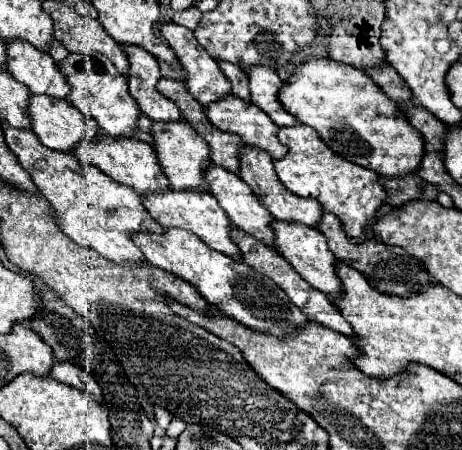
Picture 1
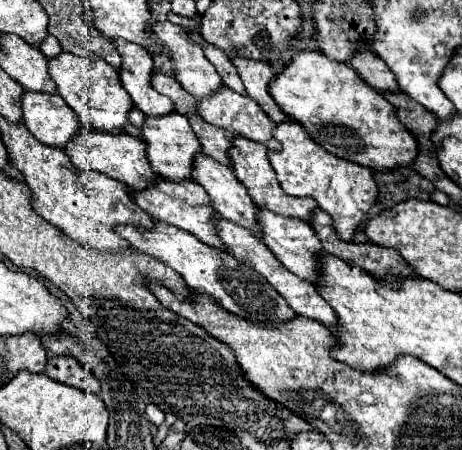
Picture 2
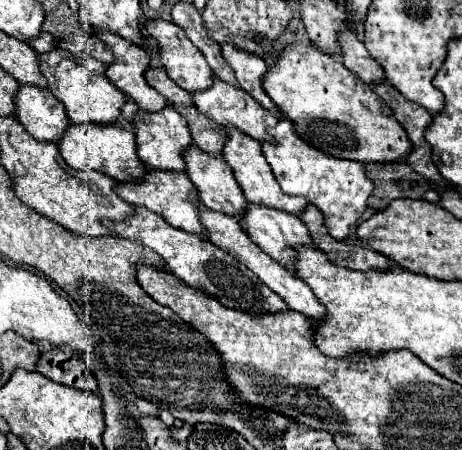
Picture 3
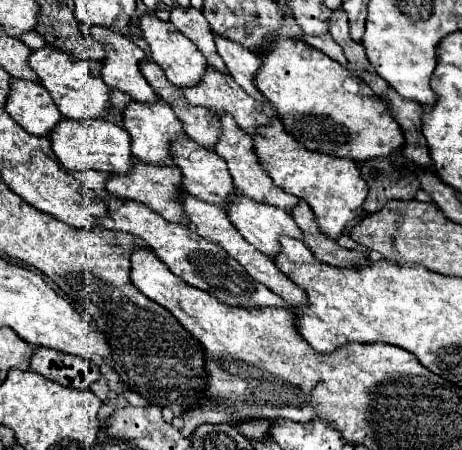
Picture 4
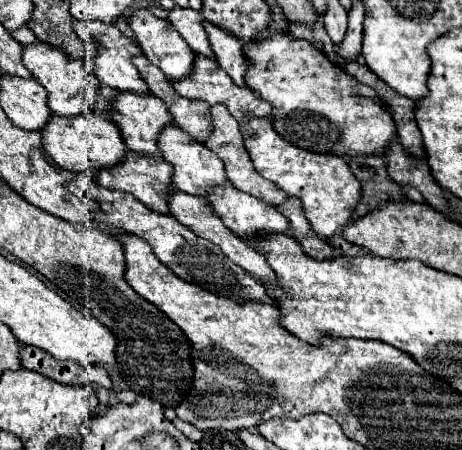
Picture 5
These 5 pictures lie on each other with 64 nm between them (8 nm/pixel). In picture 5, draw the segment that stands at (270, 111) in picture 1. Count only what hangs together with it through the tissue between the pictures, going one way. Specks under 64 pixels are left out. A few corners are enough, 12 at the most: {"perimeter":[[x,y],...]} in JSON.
{"perimeter":[[204,20],[210,48],[220,68],[246,86],[248,62],[242,42]]}

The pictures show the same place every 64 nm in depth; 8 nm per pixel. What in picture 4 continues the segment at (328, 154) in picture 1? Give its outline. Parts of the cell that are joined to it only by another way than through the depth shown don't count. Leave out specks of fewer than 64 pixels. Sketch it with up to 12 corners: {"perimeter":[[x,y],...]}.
{"perimeter":[[278,118],[252,134],[266,174],[336,240],[368,184],[352,160],[306,150]]}

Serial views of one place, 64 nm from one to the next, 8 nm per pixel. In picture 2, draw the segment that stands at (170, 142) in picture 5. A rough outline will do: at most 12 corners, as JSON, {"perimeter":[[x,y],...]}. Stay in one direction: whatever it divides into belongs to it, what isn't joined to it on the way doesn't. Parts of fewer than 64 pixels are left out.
{"perimeter":[[200,152],[192,180],[222,218],[258,234],[258,208],[230,166]]}

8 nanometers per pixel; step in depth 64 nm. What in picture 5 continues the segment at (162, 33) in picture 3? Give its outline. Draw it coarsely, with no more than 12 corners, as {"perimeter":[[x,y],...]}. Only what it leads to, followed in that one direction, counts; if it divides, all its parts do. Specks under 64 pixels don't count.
{"perimeter":[[128,16],[142,54],[168,78],[192,72],[194,50],[168,20]]}

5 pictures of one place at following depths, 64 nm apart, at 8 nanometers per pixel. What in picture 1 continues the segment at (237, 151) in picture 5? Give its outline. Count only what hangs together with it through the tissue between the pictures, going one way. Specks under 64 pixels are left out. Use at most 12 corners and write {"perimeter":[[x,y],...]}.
{"perimeter":[[240,148],[238,176],[276,220],[316,226],[318,200],[288,192],[268,152]]}

